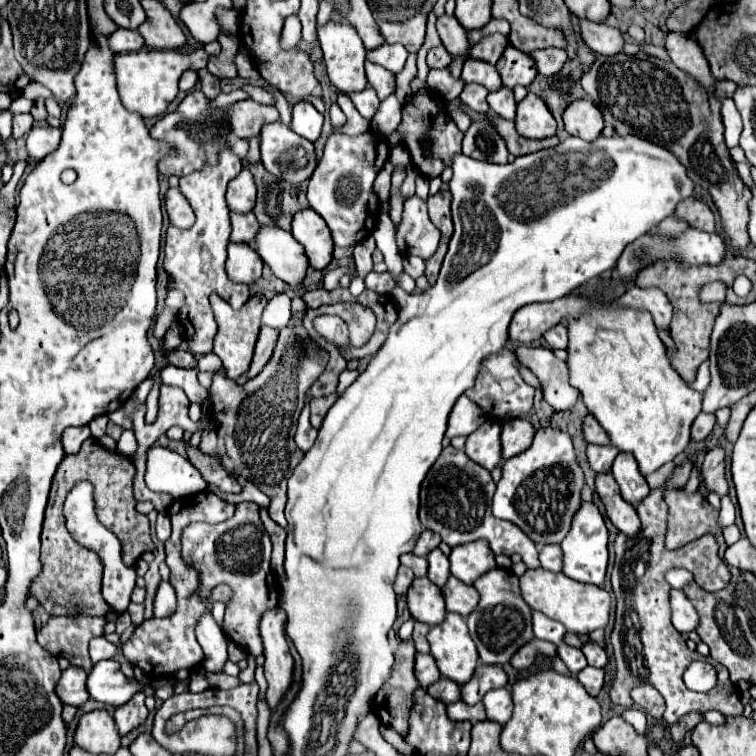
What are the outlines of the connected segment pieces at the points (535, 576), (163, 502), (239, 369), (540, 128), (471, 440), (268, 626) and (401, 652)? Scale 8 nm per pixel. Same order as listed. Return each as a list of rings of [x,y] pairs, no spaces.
[[[544,568],[526,570],[520,576],[520,592],[522,592],[524,602],[532,610],[542,612],[548,618],[562,622],[568,632],[588,634],[596,628],[604,628],[608,624],[608,616],[610,616],[610,596],[608,596],[608,592],[604,588],[594,586],[594,584],[576,582],[576,580],[564,576],[562,572],[554,574],[554,572],[548,572]]]
[[[160,386],[160,410],[158,410],[158,418],[154,424],[146,424],[146,430],[134,430],[136,432],[136,440],[138,440],[138,452],[136,452],[136,458],[134,458],[134,466],[136,466],[136,478],[134,478],[134,496],[136,500],[148,500],[154,504],[154,508],[158,512],[166,510],[170,504],[172,504],[172,496],[168,494],[162,494],[162,492],[152,492],[146,482],[144,482],[144,474],[146,474],[146,450],[158,440],[158,436],[166,434],[166,430],[170,426],[182,426],[184,430],[190,430],[194,432],[196,430],[196,424],[188,418],[188,404],[190,400],[186,398],[184,390],[176,388],[176,386]]]
[[[258,292],[258,294],[250,296],[248,302],[240,310],[232,310],[218,294],[212,294],[210,304],[212,304],[214,316],[216,316],[216,324],[218,324],[218,334],[214,338],[214,350],[212,352],[222,360],[228,378],[236,380],[250,366],[250,360],[252,360],[252,354],[254,354],[254,344],[256,344],[256,338],[258,338],[258,332],[260,332],[260,316],[262,316],[262,310],[266,308],[268,300],[266,300],[264,294]]]
[[[528,92],[516,110],[516,130],[526,138],[548,138],[556,134],[556,120],[548,112],[542,98]]]
[[[486,420],[466,438],[466,454],[486,470],[494,470],[502,464],[502,446],[500,446],[500,422]]]
[[[282,608],[266,610],[260,620],[260,636],[264,644],[264,676],[268,680],[268,706],[276,708],[284,692],[292,682],[292,666],[294,658],[290,654],[290,646],[284,634],[286,614]]]
[[[402,642],[396,652],[396,662],[392,668],[392,676],[388,682],[380,688],[374,700],[374,712],[384,720],[388,718],[388,724],[400,734],[408,734],[408,718],[410,710],[414,706],[414,692],[420,688],[416,674],[414,674],[414,642]]]

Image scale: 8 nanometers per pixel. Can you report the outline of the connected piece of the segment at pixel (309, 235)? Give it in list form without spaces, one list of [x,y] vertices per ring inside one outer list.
[[[312,208],[300,210],[292,220],[292,236],[304,246],[308,262],[314,270],[324,270],[332,260],[332,236],[324,218],[316,214]]]

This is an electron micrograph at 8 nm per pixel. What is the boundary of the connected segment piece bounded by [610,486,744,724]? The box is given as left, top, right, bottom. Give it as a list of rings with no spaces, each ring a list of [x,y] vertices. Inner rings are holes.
[[[664,486],[650,490],[650,494],[636,506],[636,512],[642,520],[642,528],[636,538],[616,538],[616,562],[612,568],[612,590],[616,596],[616,622],[610,636],[610,646],[616,660],[616,676],[610,686],[610,700],[622,708],[630,708],[634,702],[630,690],[642,682],[654,686],[666,700],[664,722],[678,724],[678,720],[690,712],[708,712],[718,710],[724,716],[742,714],[744,706],[740,704],[740,690],[728,680],[728,670],[720,662],[710,662],[718,670],[718,684],[710,692],[692,692],[684,686],[682,674],[694,660],[706,660],[698,652],[690,652],[682,634],[670,624],[668,608],[668,590],[670,586],[664,580],[666,570],[686,568],[692,572],[694,582],[704,590],[720,590],[730,582],[730,572],[718,556],[718,544],[712,534],[704,534],[696,542],[690,542],[678,550],[668,550],[664,546],[664,524],[666,524],[664,504]]]

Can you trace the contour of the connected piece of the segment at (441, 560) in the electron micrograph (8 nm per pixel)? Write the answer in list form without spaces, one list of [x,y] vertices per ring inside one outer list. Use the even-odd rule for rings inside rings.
[[[440,548],[432,550],[428,556],[428,562],[430,562],[430,568],[428,568],[428,578],[436,584],[436,586],[444,586],[448,576],[450,576],[450,562],[448,562],[448,556],[442,554]]]

